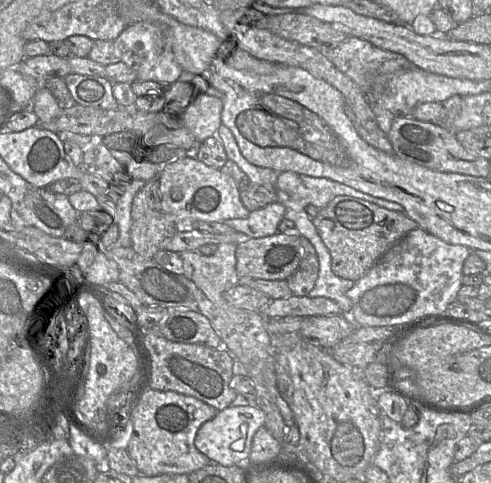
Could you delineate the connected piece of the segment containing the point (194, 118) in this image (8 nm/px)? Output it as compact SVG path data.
M213 95L194 96L183 115L185 122L199 143L217 134L222 125L223 98Z

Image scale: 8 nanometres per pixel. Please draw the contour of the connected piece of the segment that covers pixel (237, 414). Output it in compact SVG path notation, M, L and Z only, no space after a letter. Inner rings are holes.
M256 405L229 406L218 411L214 418L199 428L195 437L195 446L212 462L223 466L242 465L250 455L255 433L265 425L265 420L265 413Z

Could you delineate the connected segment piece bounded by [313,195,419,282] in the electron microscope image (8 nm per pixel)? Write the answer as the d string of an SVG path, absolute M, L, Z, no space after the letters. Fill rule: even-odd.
M349 195L336 196L328 205L320 209L313 223L330 252L333 273L354 282L365 275L410 231L419 228L417 222L405 212L389 210Z

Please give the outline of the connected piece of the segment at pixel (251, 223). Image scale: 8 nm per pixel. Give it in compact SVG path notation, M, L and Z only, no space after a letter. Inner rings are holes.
M283 198L265 207L251 211L247 218L223 221L234 231L242 232L253 238L271 236L278 232L278 226L285 218L286 206Z

